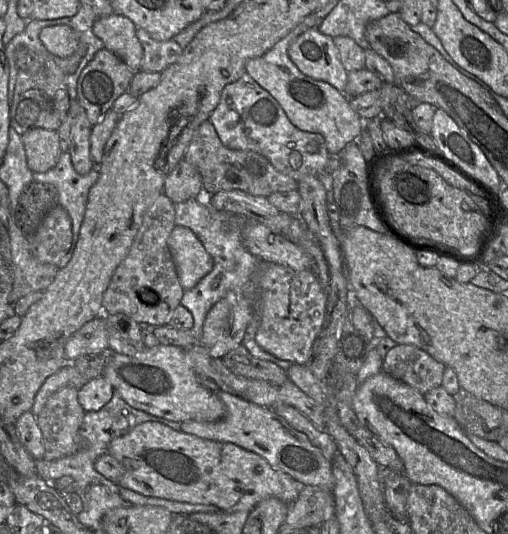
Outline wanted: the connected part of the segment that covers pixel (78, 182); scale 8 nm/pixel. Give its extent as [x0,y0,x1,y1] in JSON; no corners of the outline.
[32,152,99,267]

